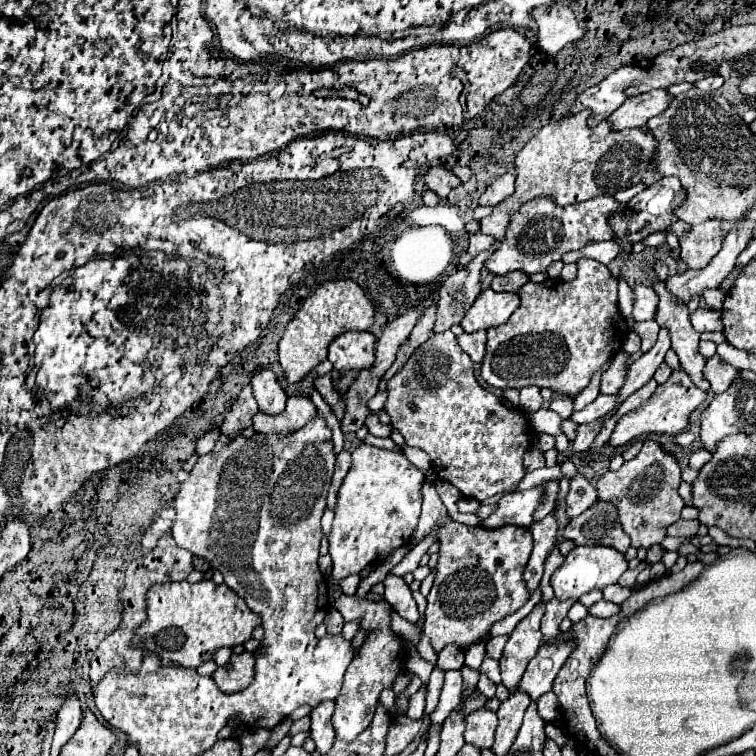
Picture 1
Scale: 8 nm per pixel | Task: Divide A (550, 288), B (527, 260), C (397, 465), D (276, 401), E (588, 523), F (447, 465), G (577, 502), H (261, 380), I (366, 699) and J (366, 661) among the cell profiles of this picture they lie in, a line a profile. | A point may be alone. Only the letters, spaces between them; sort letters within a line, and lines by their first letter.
A
B
C
D H
E
F
G
I J

